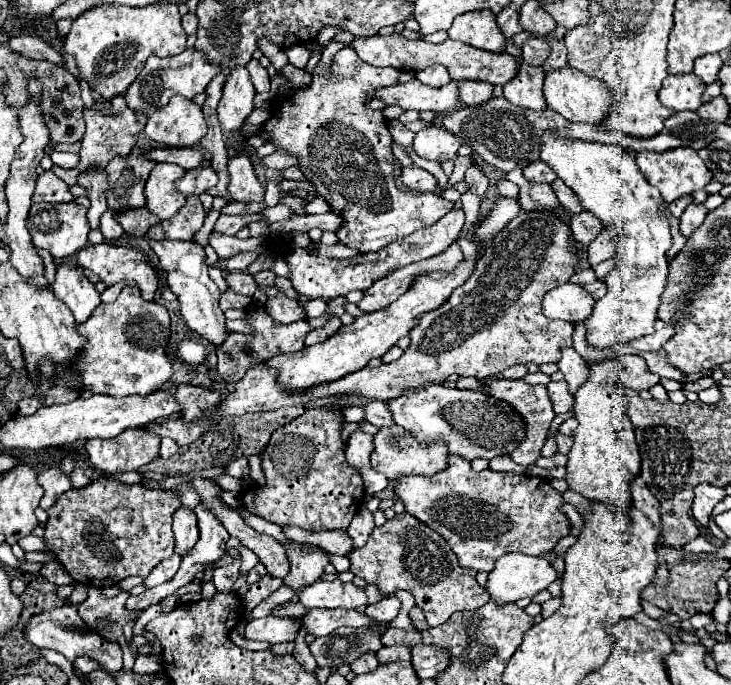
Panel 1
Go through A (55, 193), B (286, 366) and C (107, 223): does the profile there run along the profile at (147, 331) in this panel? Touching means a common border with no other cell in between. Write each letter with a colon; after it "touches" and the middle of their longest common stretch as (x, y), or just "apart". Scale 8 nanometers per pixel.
A: apart
B: apart
C: apart

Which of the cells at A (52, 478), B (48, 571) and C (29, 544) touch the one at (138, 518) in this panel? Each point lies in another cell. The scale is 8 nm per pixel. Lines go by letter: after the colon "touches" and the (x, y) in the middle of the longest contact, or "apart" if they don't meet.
A: touches (58, 497)
B: touches (66, 570)
C: touches (46, 543)

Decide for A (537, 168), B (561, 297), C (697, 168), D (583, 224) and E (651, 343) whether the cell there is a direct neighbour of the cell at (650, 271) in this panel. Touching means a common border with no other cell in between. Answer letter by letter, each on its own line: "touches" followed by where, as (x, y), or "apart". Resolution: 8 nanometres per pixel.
A: touches (550, 167)
B: touches (592, 311)
C: touches (648, 181)
D: touches (596, 216)
E: touches (645, 334)

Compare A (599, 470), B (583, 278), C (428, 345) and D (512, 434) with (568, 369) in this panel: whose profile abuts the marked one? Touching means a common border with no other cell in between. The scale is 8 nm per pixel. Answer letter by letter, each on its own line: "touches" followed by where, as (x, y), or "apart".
A: touches (584, 381)
B: apart
C: touches (561, 352)
D: apart

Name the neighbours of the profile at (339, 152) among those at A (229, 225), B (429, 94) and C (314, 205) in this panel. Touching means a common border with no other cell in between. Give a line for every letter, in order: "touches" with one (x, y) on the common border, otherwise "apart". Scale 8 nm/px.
A: apart
B: touches (384, 87)
C: touches (325, 200)

